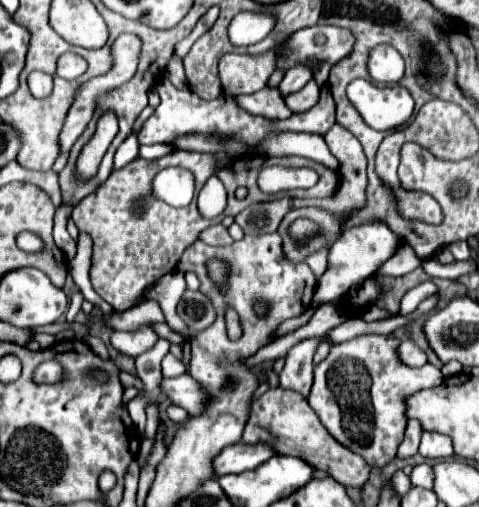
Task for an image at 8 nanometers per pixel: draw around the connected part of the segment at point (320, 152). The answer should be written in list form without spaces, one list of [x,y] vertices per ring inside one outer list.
[[[282,133],[282,135],[268,135],[264,141],[264,153],[270,157],[282,157],[282,155],[300,155],[306,159],[312,159],[316,163],[322,163],[324,167],[338,173],[338,159],[330,153],[324,137],[318,135],[318,139],[310,133]]]

